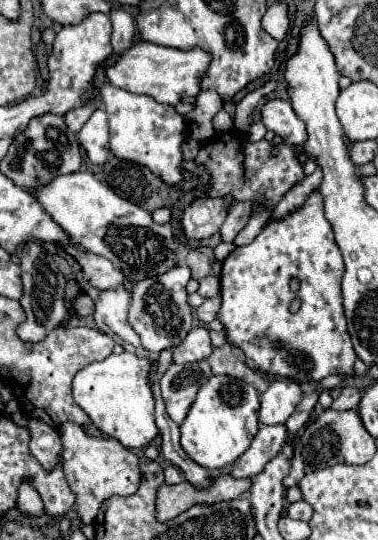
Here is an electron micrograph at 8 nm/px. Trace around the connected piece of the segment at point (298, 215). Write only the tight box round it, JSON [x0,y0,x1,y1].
[217,190,353,382]

